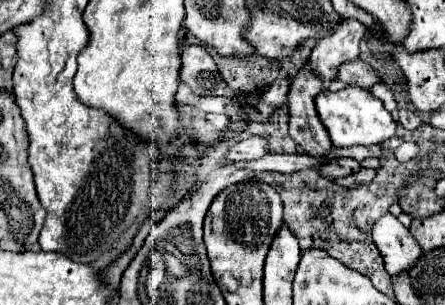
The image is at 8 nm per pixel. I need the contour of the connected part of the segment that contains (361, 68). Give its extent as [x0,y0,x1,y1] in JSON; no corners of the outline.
[337,60,383,90]

